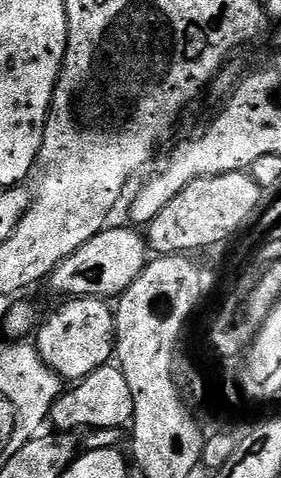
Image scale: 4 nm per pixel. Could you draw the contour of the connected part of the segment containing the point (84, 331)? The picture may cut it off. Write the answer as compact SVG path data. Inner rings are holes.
M78 296L65 299L63 303L45 324L43 321L39 325L34 343L42 362L57 372L61 381L79 382L113 359L116 313L107 299L98 296Z

